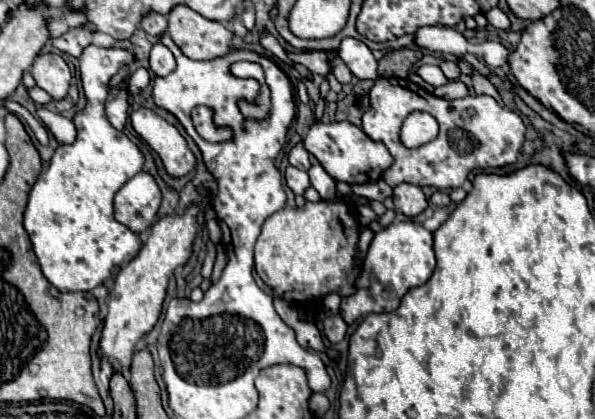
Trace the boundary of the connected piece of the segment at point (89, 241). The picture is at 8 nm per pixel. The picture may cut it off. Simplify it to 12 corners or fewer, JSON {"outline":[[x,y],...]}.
{"outline":[[88,45],[86,107],[24,211],[44,277],[92,291],[142,249],[114,195],[142,151],[106,117],[134,55]]}

